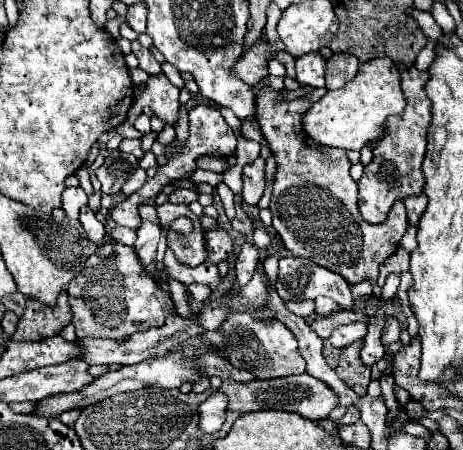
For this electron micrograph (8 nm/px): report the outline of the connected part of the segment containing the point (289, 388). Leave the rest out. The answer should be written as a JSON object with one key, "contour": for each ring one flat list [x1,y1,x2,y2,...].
{"contour":[[301,373,301,375,291,375,291,377,283,377,283,379,255,379,251,383,237,383,233,379,223,381,223,385,217,389,221,393,227,395,229,399,229,413,247,413,247,411,263,411,263,409,281,409,281,411,295,411,299,415,303,415,305,419,323,419,327,417,333,407,339,405,339,397,337,393,325,385,323,381,311,377,309,373]]}

